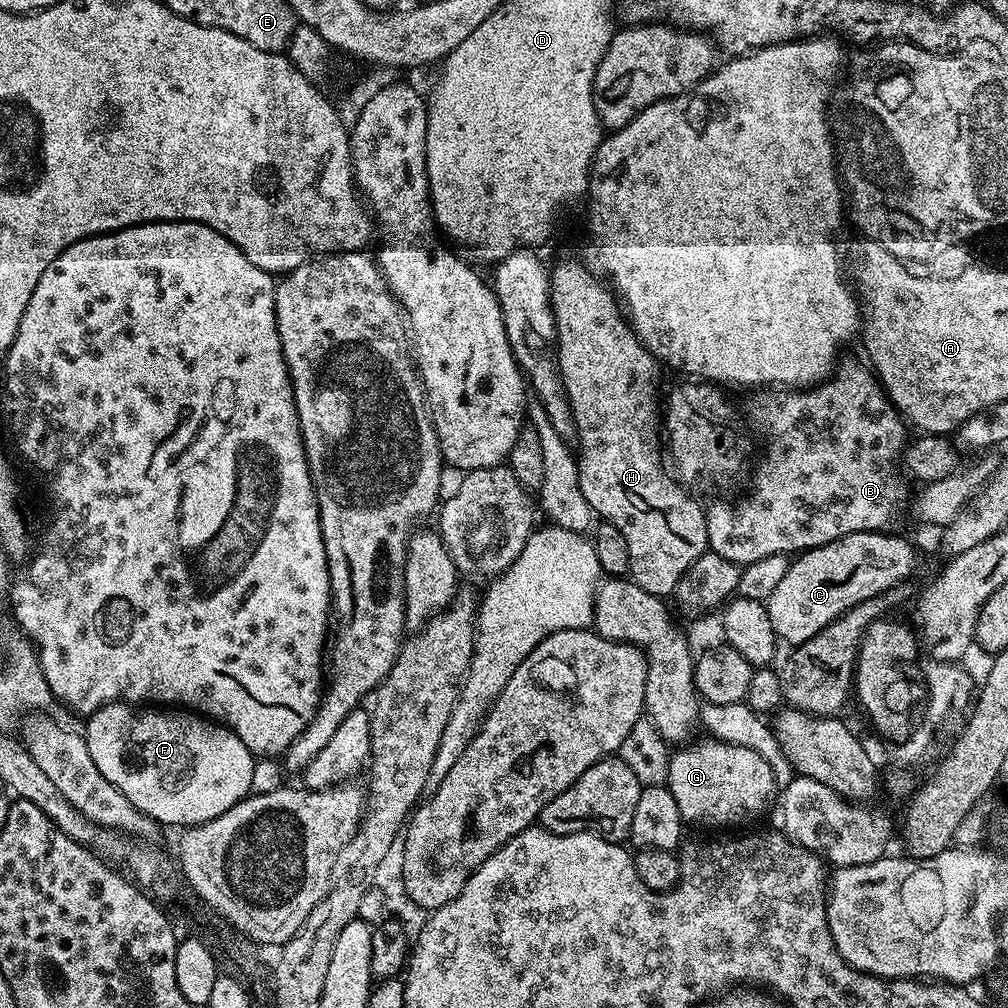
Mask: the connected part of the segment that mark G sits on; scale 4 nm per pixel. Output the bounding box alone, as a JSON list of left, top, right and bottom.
[666,739,778,828]

